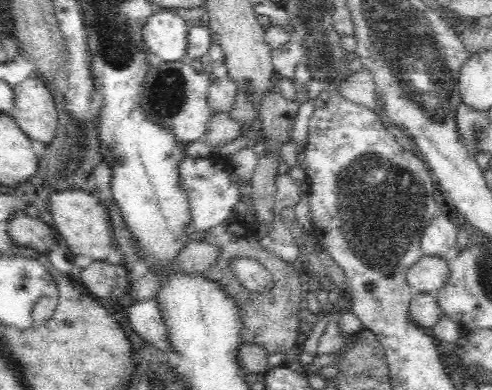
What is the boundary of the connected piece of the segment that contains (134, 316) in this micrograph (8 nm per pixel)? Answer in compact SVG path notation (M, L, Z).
M155 300L132 302L127 311L130 324L141 339L166 354L173 350L166 323Z

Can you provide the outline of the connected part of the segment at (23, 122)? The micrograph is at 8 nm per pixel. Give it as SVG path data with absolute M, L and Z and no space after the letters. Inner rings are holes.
M27 78L13 89L13 119L32 142L50 144L56 136L58 113L50 89L41 78Z

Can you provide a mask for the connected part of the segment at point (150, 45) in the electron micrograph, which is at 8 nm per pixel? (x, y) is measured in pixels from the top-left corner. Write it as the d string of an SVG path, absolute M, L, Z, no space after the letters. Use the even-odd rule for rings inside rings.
M172 9L147 16L142 28L142 45L156 62L184 60L189 27Z

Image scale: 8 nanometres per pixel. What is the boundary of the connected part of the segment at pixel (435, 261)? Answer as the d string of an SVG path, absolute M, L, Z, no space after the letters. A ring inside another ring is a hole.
M422 256L407 274L407 282L414 296L418 294L436 294L449 277L448 258Z

